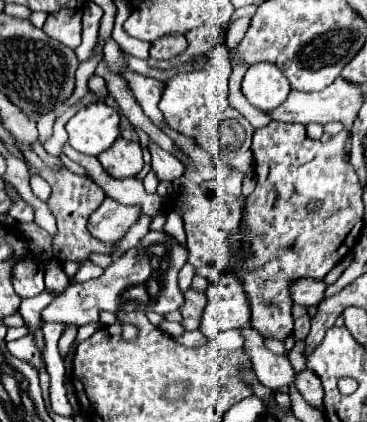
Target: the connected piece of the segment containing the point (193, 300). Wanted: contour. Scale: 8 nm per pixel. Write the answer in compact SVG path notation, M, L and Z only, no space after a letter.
M197 289L185 291L185 305L181 309L181 315L183 315L183 327L187 331L199 329L199 319L203 317L205 305L207 305L207 297L203 291L197 291Z

